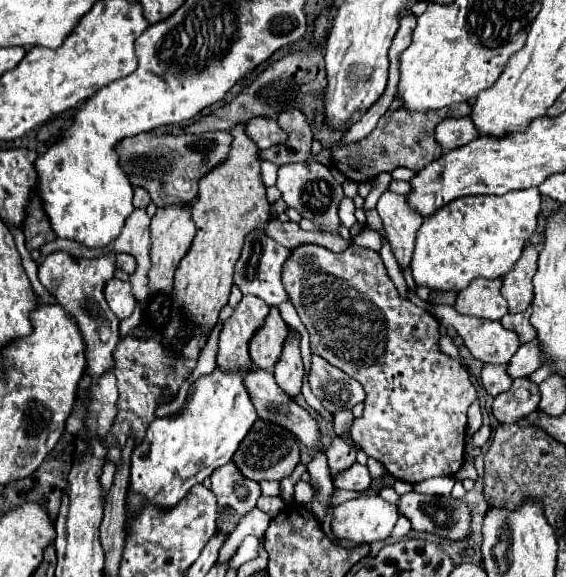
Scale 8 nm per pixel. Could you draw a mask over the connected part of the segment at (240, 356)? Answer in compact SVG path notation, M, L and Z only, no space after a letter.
M243 297L231 319L223 325L219 335L219 355L217 367L223 373L233 373L251 367L249 357L249 341L263 327L265 317L269 313L269 305L265 305L259 297Z

